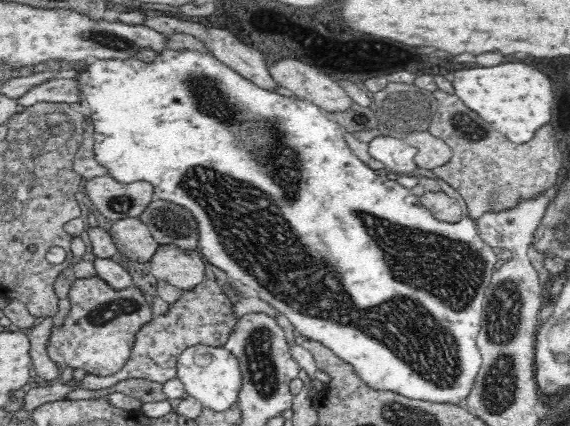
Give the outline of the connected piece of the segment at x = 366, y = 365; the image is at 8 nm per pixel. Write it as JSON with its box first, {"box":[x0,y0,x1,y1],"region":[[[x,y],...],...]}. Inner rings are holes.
{"box":[82,49,497,404],"region":[[[167,49],[156,54],[153,63],[145,63],[136,57],[124,60],[94,59],[88,62],[86,72],[87,83],[83,83],[82,92],[85,107],[88,109],[88,119],[94,125],[91,137],[94,138],[95,159],[109,169],[108,175],[117,181],[152,183],[155,198],[167,199],[191,209],[193,215],[197,215],[201,227],[200,253],[209,264],[225,272],[229,281],[237,281],[260,300],[275,308],[279,314],[287,317],[296,333],[322,343],[333,353],[341,356],[341,359],[349,362],[357,370],[359,378],[373,389],[393,391],[409,399],[463,404],[480,371],[481,352],[476,339],[480,331],[485,289],[489,287],[497,259],[492,248],[479,236],[475,221],[469,215],[457,223],[435,219],[431,211],[421,203],[420,197],[411,194],[409,188],[401,186],[395,180],[377,175],[374,169],[361,161],[346,142],[344,129],[329,116],[328,112],[309,100],[263,89],[211,54]],[[217,171],[225,179],[229,177],[229,183],[217,183]],[[237,185],[239,189],[245,187],[247,193],[237,193]],[[321,259],[327,273],[321,273],[323,269]],[[377,305],[379,313],[367,313],[371,307]]]}

